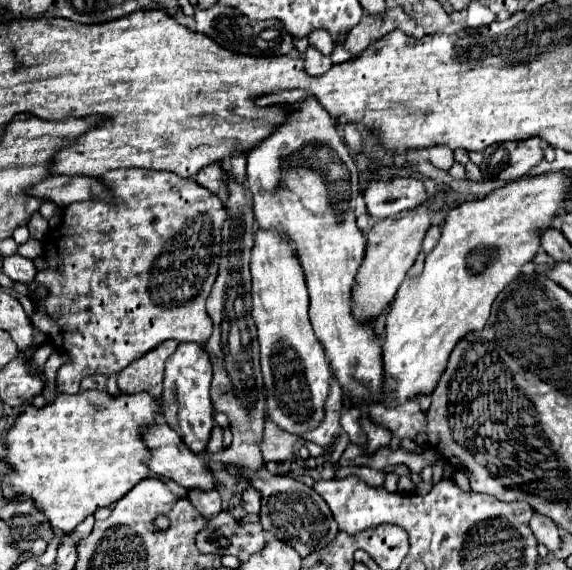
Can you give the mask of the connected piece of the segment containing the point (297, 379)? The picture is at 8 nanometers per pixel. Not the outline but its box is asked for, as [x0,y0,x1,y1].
[251,230,331,436]

